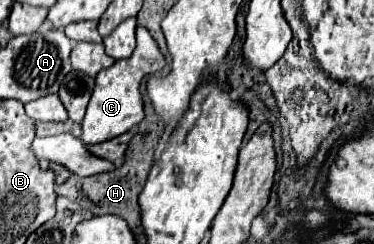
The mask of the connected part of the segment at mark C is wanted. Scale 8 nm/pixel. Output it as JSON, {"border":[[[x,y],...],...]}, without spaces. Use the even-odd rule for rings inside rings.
{"border":[[[139,26],[137,28],[137,48],[133,50],[133,54],[125,60],[117,60],[111,68],[101,70],[95,78],[95,90],[89,100],[85,118],[81,122],[83,144],[99,144],[99,142],[111,140],[111,138],[121,136],[121,134],[129,132],[131,128],[135,128],[143,120],[143,100],[141,100],[141,92],[139,92],[141,80],[145,76],[161,70],[163,66],[165,66],[165,58],[159,52],[157,42],[149,34],[149,30]]]}

